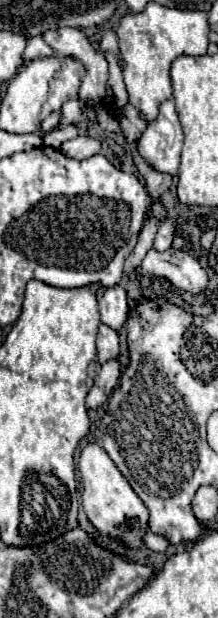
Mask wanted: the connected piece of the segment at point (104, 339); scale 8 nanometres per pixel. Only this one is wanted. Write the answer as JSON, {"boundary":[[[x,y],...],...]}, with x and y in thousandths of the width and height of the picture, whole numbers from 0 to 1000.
{"boundary":[[[454,526],[445,574],[454,574],[454,587],[482,587],[491,581],[518,581],[528,574],[546,574],[546,545],[537,545],[537,536],[518,536],[491,526]]]}

